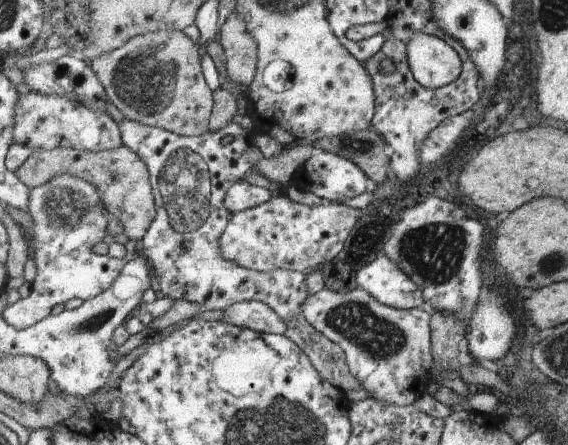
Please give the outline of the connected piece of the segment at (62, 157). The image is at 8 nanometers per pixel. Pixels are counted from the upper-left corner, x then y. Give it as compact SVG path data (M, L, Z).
M126 145L118 147L114 151L99 152L76 151L76 149L64 147L38 150L17 171L19 178L30 188L40 186L50 179L54 179L56 175L64 175L64 173L94 183L100 191L102 203L106 205L108 212L124 225L124 234L129 239L142 241L152 222L155 221L159 210L148 166L136 151L132 151Z

